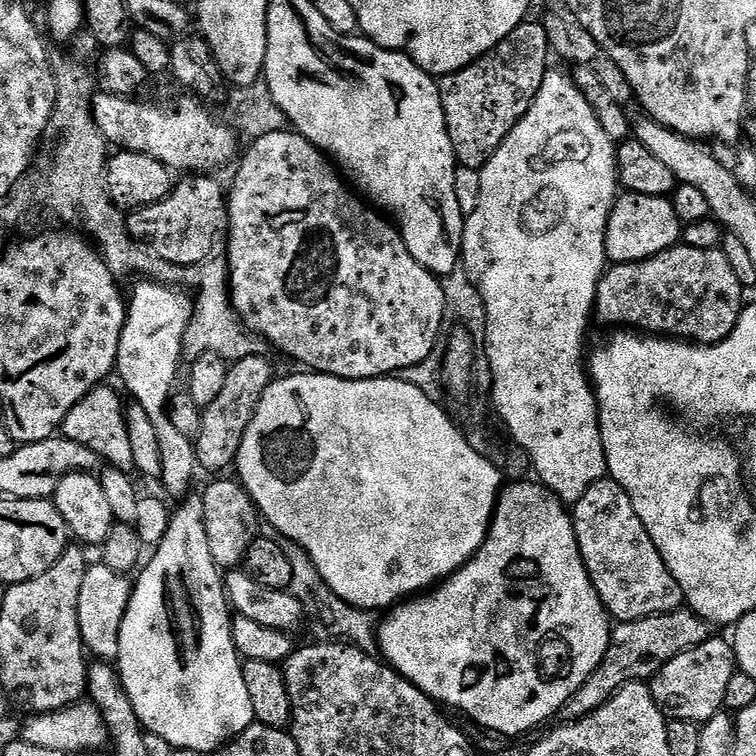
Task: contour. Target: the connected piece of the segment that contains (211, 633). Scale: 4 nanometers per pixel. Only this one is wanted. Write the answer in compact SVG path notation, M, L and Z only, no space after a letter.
M200 494L194 495L184 496L175 505L177 508L174 508L174 511L168 517L166 538L162 538L162 542L155 545L153 552L156 553L153 556L151 553L147 557L146 563L139 569L139 572L141 571L140 577L135 577L132 597L129 600L125 617L122 618L121 622L118 671L122 686L130 698L130 706L134 706L134 714L138 714L140 723L144 725L147 731L158 734L161 738L166 738L166 742L170 742L173 748L185 748L186 750L194 750L198 754L204 754L204 752L212 751L212 753L215 753L221 746L241 736L254 723L256 715L254 714L254 706L250 706L250 693L246 691L246 682L242 679L242 670L240 669L242 657L234 646L232 616L230 615L228 594L225 591L225 577L222 575L222 569L214 562L214 554L210 554L210 538L206 538L204 497Z

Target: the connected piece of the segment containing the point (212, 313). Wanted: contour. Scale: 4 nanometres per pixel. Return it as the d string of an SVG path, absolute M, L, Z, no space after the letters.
M223 249L188 267L162 263L160 271L152 270L148 278L156 283L179 286L194 292L191 320L187 324L186 334L183 335L181 355L185 361L191 362L202 354L214 353L233 364L242 358L265 355L269 351L267 340L244 331L243 321L231 304L228 258Z

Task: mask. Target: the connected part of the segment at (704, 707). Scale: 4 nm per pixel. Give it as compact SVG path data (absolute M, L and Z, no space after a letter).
M710 638L696 648L670 658L650 681L652 697L668 720L705 724L724 708L726 685L737 671L732 645L727 639Z

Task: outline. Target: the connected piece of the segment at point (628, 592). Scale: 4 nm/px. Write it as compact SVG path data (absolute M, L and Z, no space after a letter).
M611 478L598 481L571 509L572 525L578 538L580 553L604 610L613 621L637 620L675 612L684 604L678 582L670 574L662 554L654 546L642 518L634 514L634 506Z

